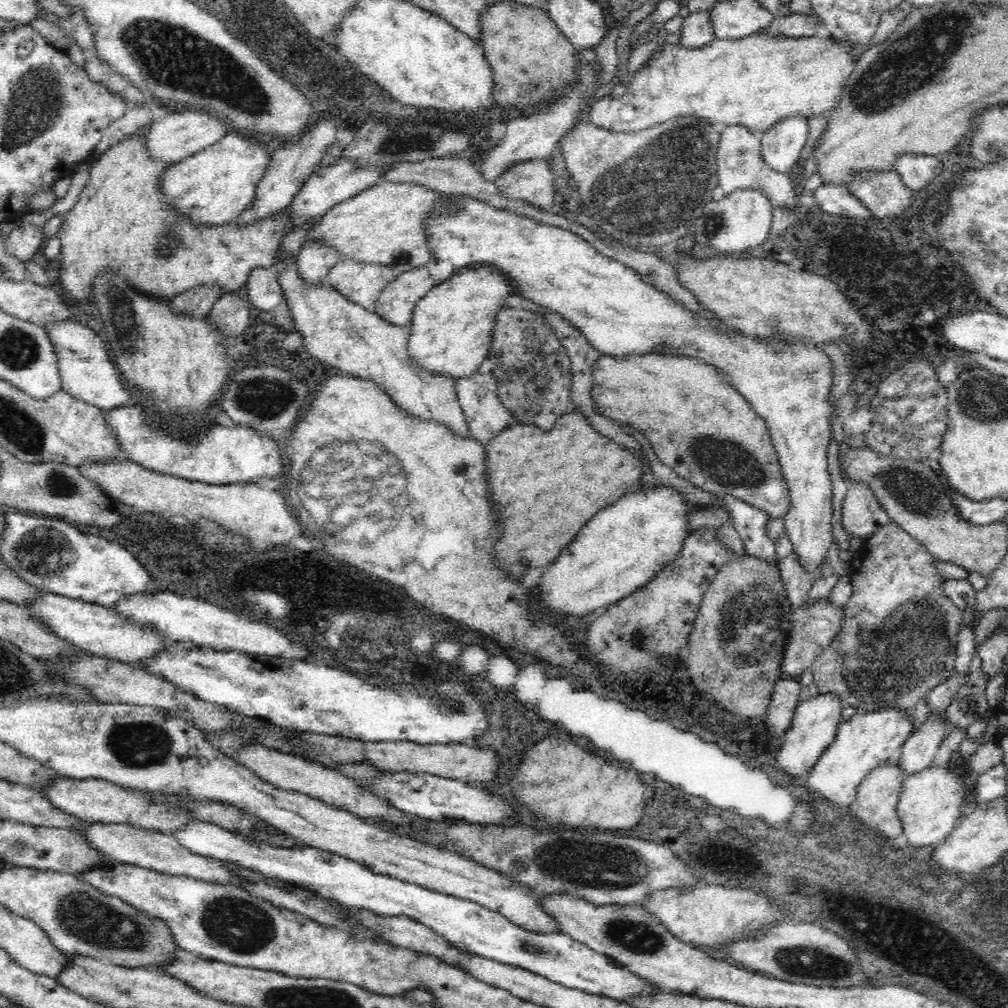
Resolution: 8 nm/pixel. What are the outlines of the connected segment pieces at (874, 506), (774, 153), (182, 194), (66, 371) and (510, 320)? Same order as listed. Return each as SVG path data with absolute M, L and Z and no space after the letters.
M864 483L848 486L841 503L840 525L848 535L864 540L891 523L888 514L876 501L872 489Z
M802 115L784 119L761 134L760 155L772 172L789 174L808 140L808 122Z
M228 132L216 144L167 166L158 184L164 203L168 203L176 215L186 217L198 227L226 225L254 200L256 184L270 162L266 150L271 146L268 140Z
M54 320L48 324L42 324L42 329L46 329L48 339L58 357L56 365L60 373L60 390L82 402L97 405L103 411L124 406L130 402L133 392L128 389L120 373L110 362L100 336L96 336L90 328L82 326L78 321Z
M500 306L494 314L486 358L493 362L491 374L496 379L498 399L518 423L536 425L547 431L561 416L570 412L572 371L570 359L565 355L566 349L538 312Z

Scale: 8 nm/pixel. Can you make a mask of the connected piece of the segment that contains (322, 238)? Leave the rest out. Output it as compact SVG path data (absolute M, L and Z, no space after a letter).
M380 182L379 184L362 190L352 198L336 204L324 212L320 217L314 217L302 246L316 241L320 245L326 245L340 253L341 260L348 259L362 263L381 264L391 266L397 275L408 272L414 268L427 265L432 261L428 245L426 245L426 227L424 227L424 216L428 210L436 206L440 193L431 188L419 184L404 184L394 182Z

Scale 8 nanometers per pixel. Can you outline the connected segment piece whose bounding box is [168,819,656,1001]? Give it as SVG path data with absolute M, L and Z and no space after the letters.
M196 819L188 820L184 826L168 832L168 835L172 835L180 845L194 854L226 864L234 863L237 869L260 872L269 880L287 882L340 905L364 909L378 916L414 919L441 934L456 947L493 961L519 966L568 988L622 1001L629 996L650 995L656 987L630 973L626 967L615 966L610 957L592 950L567 934L528 931L512 924L504 915L475 902L372 872L359 862L328 850L320 850L301 842L290 848L256 842L250 837L224 830L214 823Z

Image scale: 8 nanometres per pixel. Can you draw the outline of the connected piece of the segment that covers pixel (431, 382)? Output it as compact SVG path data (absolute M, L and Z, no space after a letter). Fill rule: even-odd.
M295 260L279 268L279 283L288 308L292 312L294 328L302 336L302 347L310 357L320 362L322 367L326 367L329 371L335 370L372 380L384 389L390 395L390 399L396 403L396 406L410 417L446 425L456 437L469 438L469 428L457 397L455 379L450 376L428 373L428 371L420 369L408 357L406 343L410 337L410 325L394 326L392 323L384 321L375 311L366 310L363 306L350 302L326 283L306 285L296 273Z

